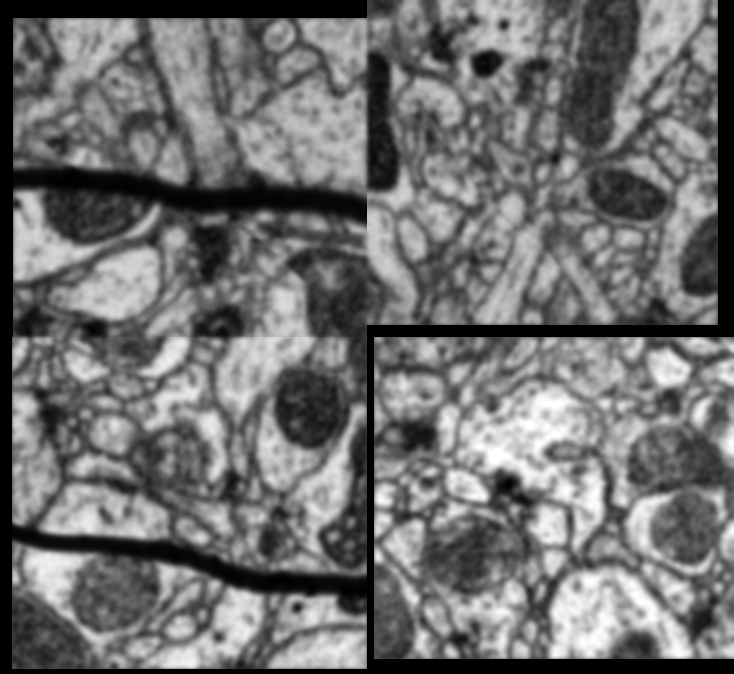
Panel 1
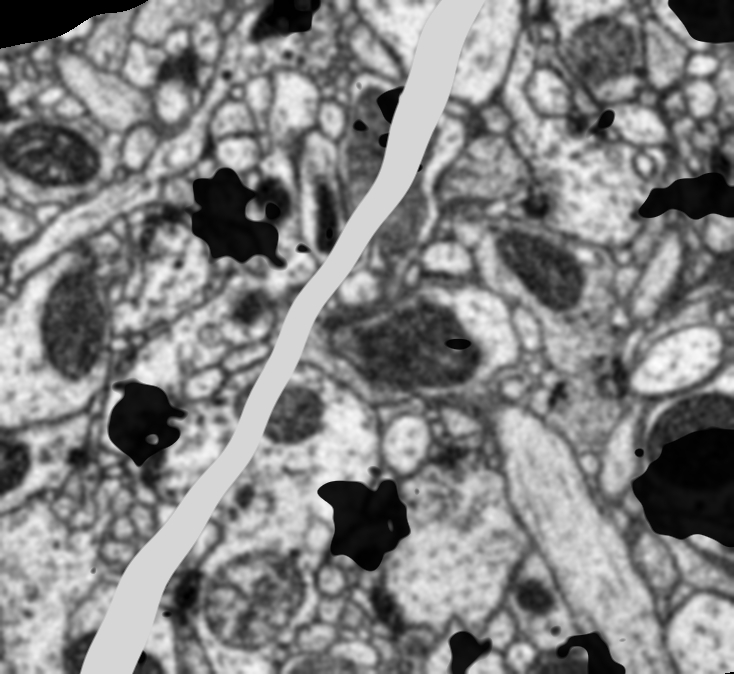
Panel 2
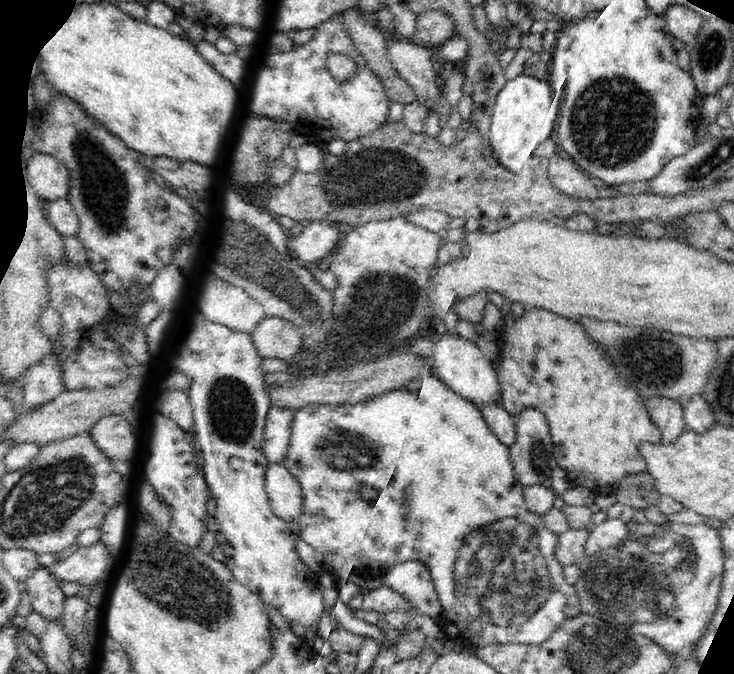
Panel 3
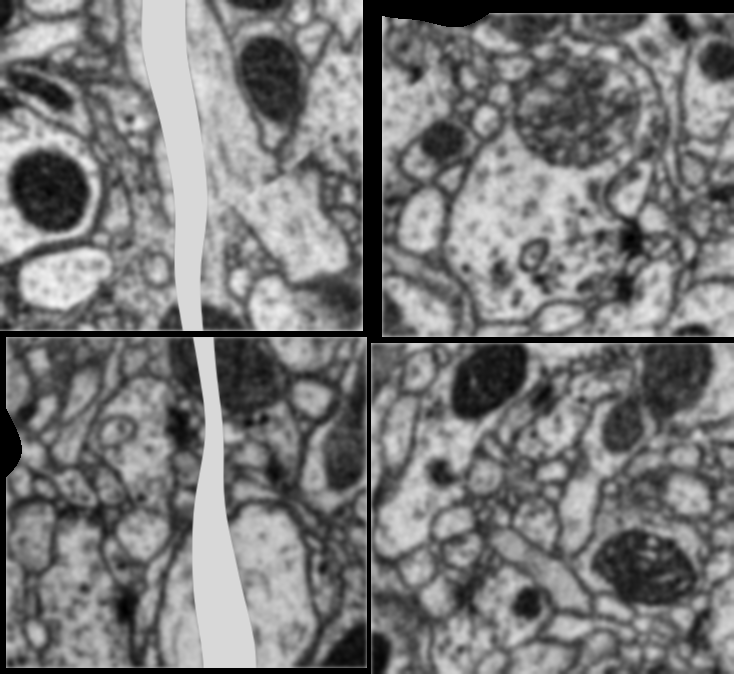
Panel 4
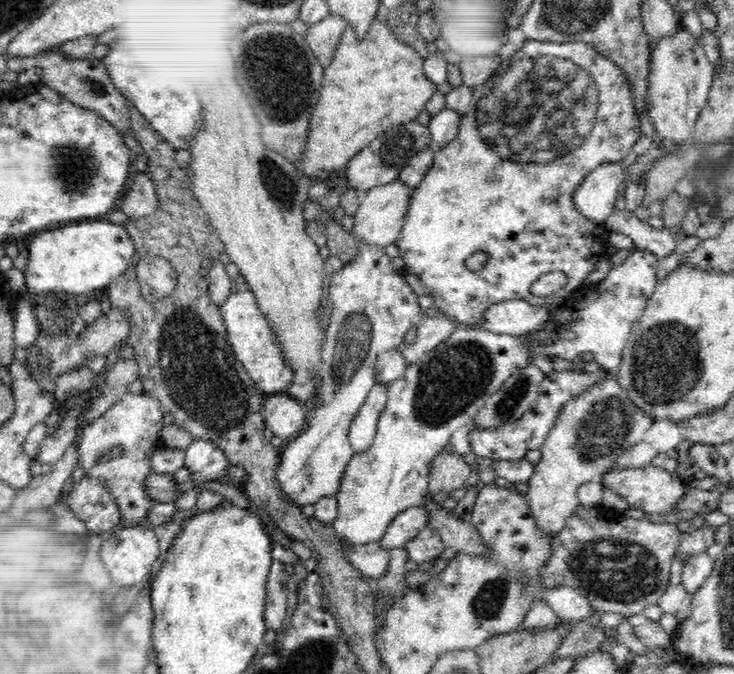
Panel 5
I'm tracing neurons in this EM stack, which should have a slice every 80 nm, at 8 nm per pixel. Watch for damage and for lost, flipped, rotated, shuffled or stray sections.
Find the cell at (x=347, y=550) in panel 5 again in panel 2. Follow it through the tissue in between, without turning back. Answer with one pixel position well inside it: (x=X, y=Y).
(x=257, y=92)

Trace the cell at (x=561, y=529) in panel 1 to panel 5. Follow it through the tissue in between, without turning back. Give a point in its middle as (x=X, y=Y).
(x=130, y=552)

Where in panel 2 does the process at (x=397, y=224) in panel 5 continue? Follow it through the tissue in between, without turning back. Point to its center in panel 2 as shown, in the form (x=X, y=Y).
(x=406, y=439)

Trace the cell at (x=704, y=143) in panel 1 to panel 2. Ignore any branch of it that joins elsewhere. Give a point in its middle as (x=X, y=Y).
(x=14, y=227)

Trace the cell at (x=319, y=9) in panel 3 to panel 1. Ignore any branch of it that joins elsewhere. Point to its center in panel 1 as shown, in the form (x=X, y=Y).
(x=460, y=483)

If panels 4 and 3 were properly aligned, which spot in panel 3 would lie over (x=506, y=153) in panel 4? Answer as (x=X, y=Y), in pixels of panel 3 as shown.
(x=501, y=494)

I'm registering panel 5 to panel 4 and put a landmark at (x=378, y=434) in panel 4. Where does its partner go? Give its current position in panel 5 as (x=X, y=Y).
(x=348, y=435)

